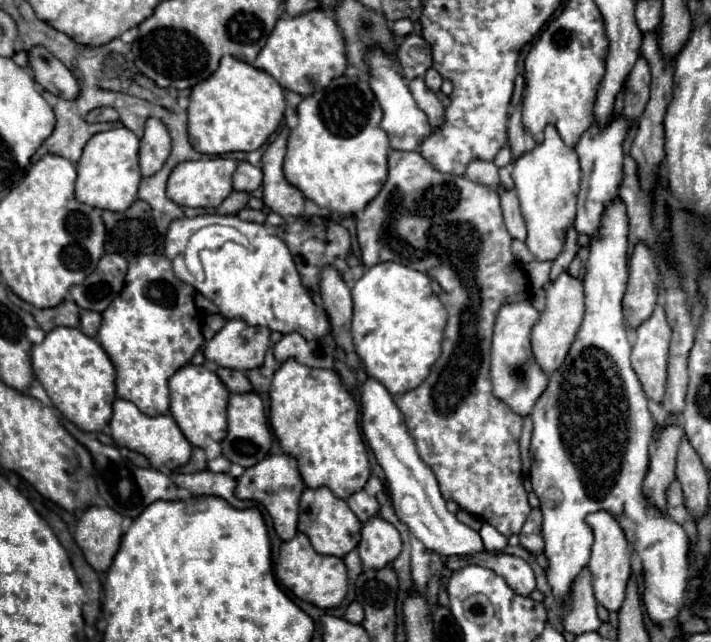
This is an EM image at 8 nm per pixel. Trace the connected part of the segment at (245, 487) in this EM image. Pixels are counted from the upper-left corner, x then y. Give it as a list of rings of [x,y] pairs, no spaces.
[[[274,454],[266,456],[260,460],[256,466],[244,470],[244,474],[238,478],[236,486],[236,496],[242,500],[256,500],[264,504],[268,514],[274,520],[274,528],[282,540],[294,538],[296,536],[296,524],[298,524],[298,500],[304,490],[304,482],[298,472],[298,462],[296,458],[288,454]]]

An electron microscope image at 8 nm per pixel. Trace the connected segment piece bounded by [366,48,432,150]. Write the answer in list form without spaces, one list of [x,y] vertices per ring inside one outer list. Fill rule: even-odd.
[[[376,48],[376,50],[368,52],[366,60],[370,66],[370,80],[368,82],[376,94],[382,110],[384,110],[384,118],[380,122],[380,128],[388,134],[390,146],[394,150],[418,150],[422,140],[432,134],[432,128],[428,124],[426,114],[416,106],[416,102],[414,102],[414,98],[406,86],[406,80],[394,68],[394,62],[388,54],[384,54],[380,48]]]

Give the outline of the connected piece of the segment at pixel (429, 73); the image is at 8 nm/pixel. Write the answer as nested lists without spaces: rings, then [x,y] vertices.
[[[430,68],[430,70],[426,70],[426,74],[424,74],[424,82],[426,82],[426,86],[432,90],[432,92],[440,92],[440,86],[442,86],[442,76],[434,70],[434,68]]]

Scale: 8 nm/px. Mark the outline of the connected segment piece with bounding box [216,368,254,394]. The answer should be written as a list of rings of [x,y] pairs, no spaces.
[[[218,368],[216,370],[220,374],[220,380],[228,386],[228,390],[232,394],[242,394],[242,392],[252,392],[252,384],[248,382],[248,378],[240,372],[240,370],[228,370],[228,368]]]

